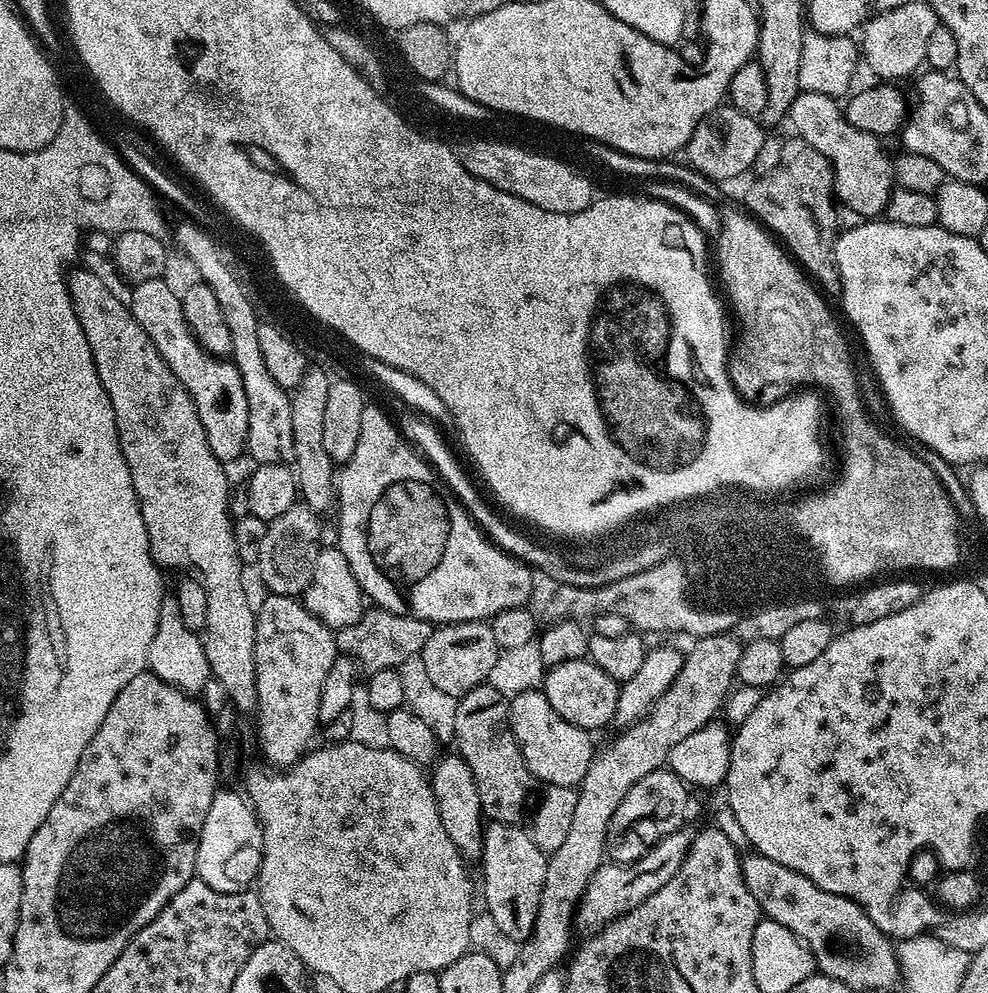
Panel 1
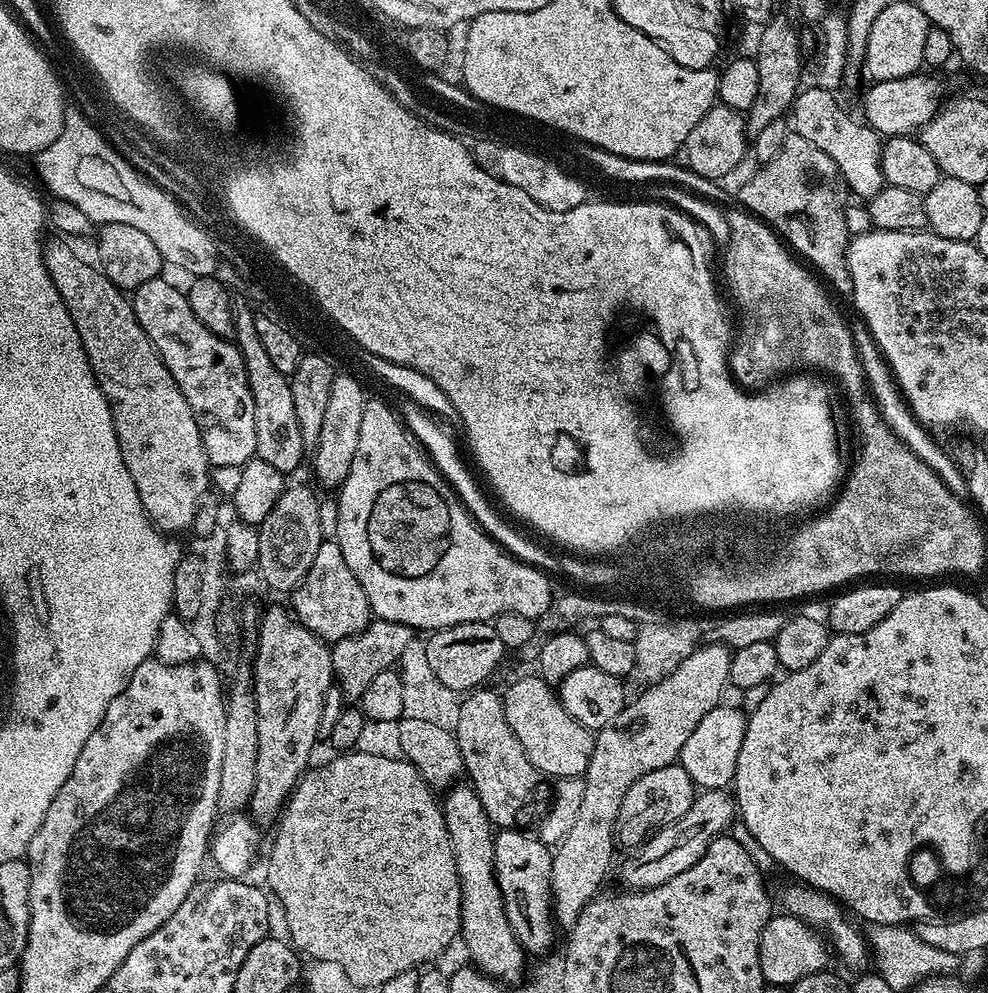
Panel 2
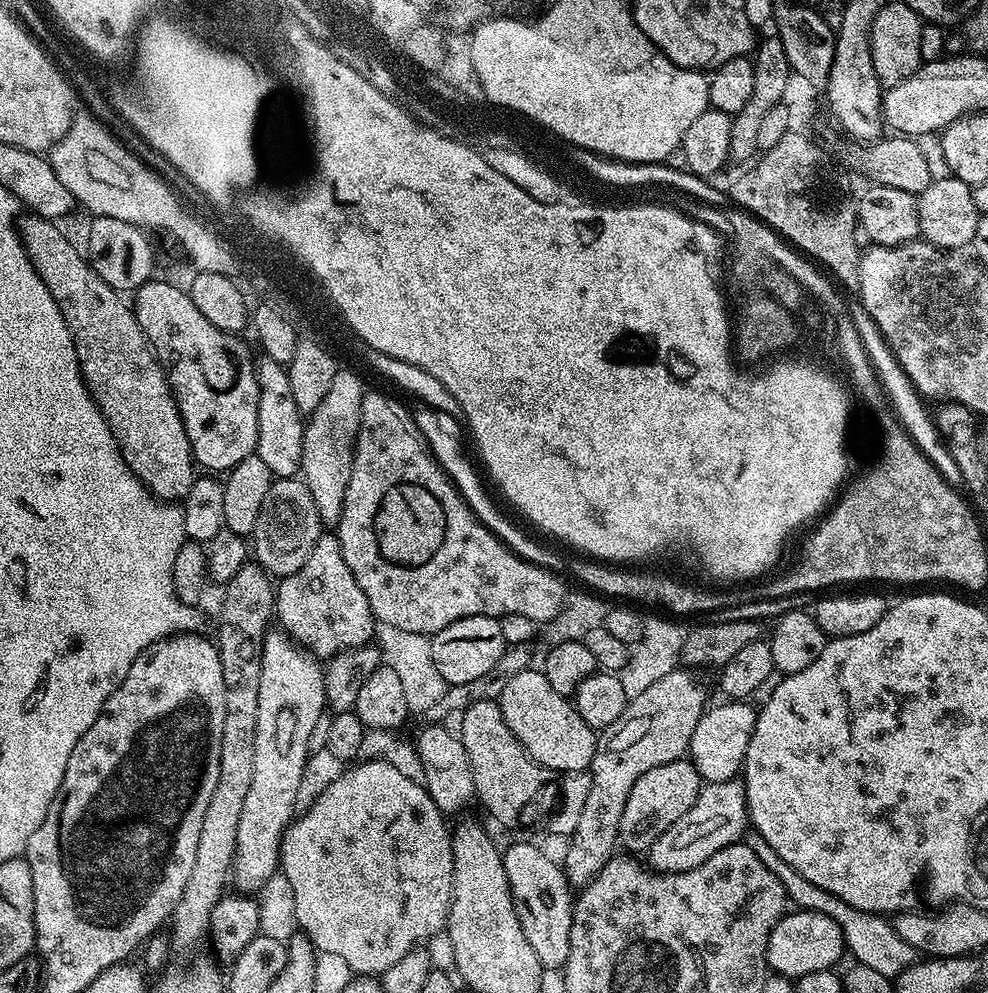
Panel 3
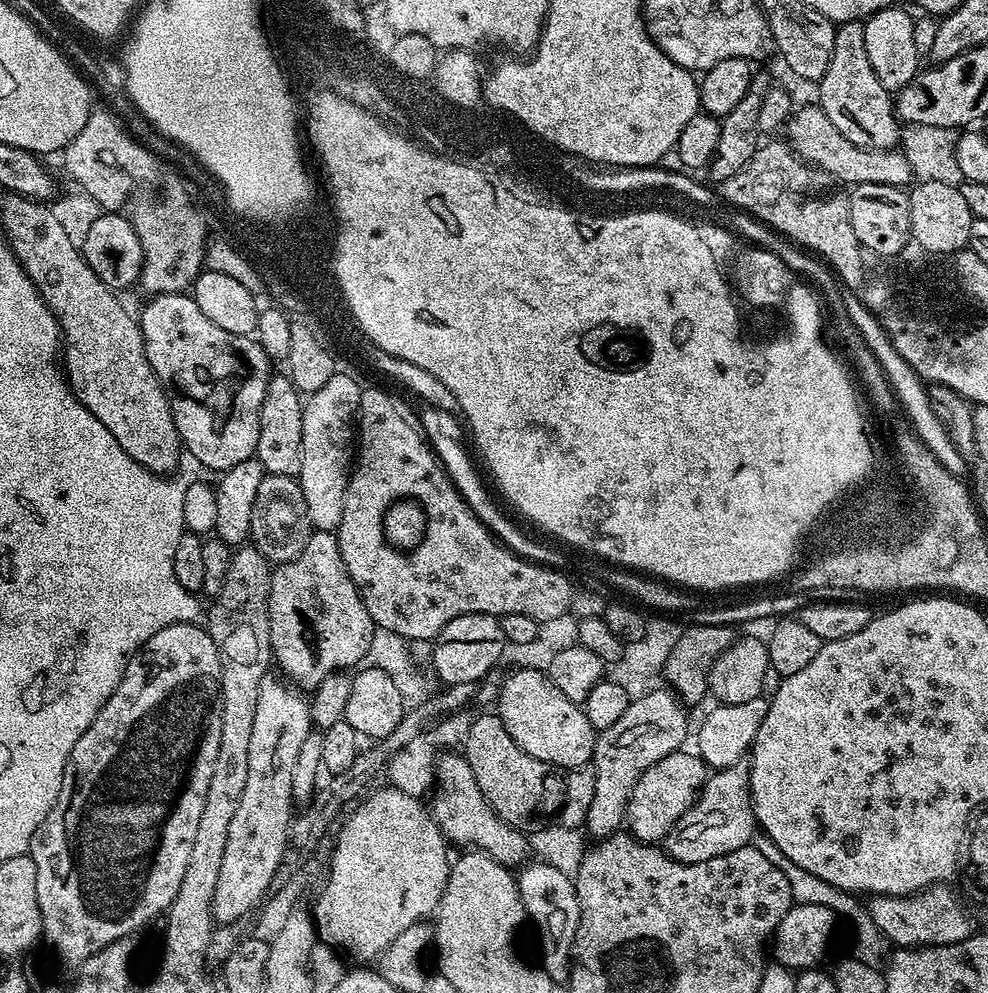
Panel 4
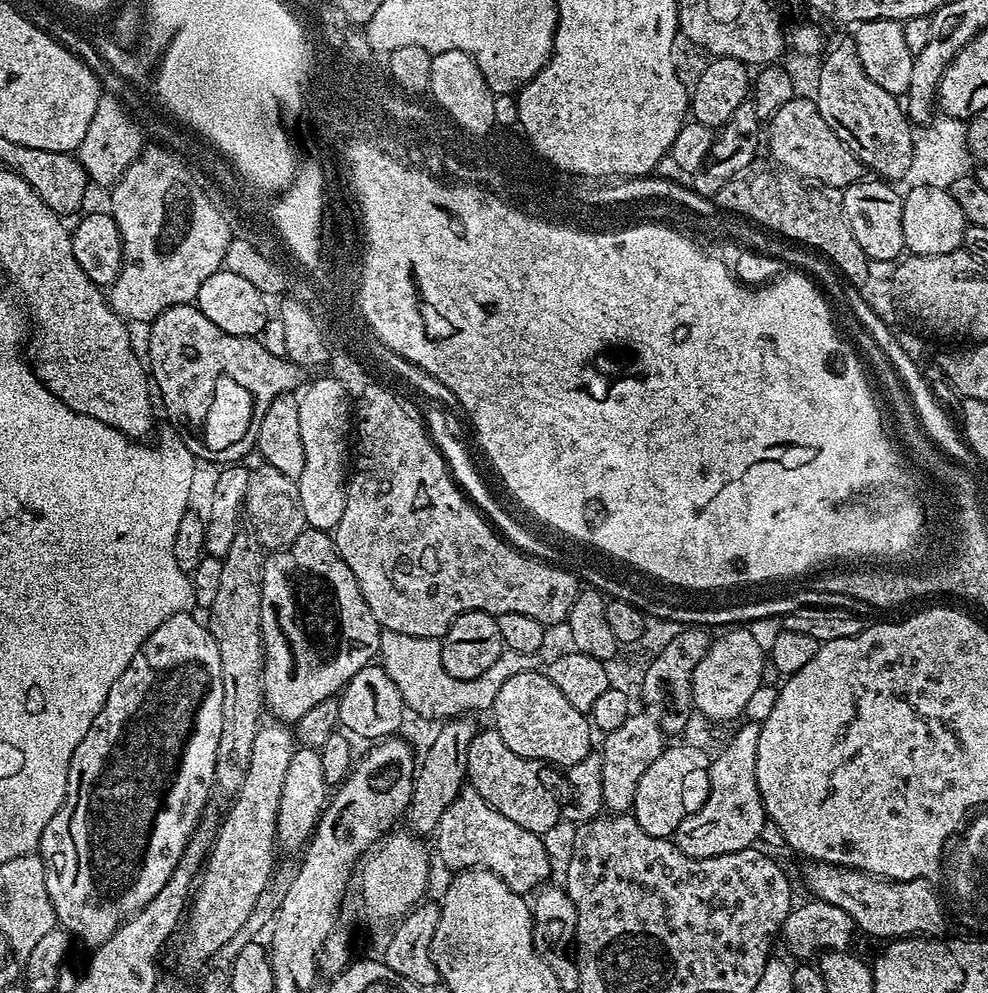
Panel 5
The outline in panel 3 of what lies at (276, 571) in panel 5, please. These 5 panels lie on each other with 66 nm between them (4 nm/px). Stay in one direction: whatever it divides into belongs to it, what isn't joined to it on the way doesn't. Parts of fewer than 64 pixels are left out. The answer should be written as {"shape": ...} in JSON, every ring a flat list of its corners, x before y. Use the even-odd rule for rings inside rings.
{"shape":[[328,532,321,533,302,569,279,581,274,616,283,631,317,658,331,658,347,648,360,648,373,639,378,627,366,594,342,558,339,537]]}

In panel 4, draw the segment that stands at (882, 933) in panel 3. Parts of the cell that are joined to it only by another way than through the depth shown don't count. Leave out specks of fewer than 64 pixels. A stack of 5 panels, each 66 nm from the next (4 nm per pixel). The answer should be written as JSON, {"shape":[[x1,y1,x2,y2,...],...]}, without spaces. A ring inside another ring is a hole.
{"shape":[[763,832,755,834,750,844,751,847,760,850,774,866,777,866,778,870,782,871,782,874,786,875,786,880,790,882,793,903,826,906,839,917,843,919,845,917,852,922,854,926,854,944,856,946,856,952,854,952,854,954,857,959,872,967,879,965,885,959,885,956,890,950,888,940,882,932,878,930,878,926,874,925,874,920,867,912,867,909,862,904,858,904,857,900,859,899,853,893,844,892,838,887,830,886,828,882,824,882,816,875,810,874,808,870,802,870,802,866,791,862,790,858,786,857,786,854,783,854,782,850,780,850,778,846,775,846,773,840]]}

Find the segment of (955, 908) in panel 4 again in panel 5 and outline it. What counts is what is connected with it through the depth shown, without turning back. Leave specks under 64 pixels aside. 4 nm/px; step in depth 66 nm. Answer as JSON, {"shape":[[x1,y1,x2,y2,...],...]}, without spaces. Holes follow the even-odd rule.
{"shape":[[821,860,805,865,804,884,812,891,809,893,817,900,830,902,830,906,846,910,861,933,881,936,884,942,901,936,943,933,940,931,944,928,945,905,937,889,926,880,885,880,882,876,871,876,856,868,840,868]]}

